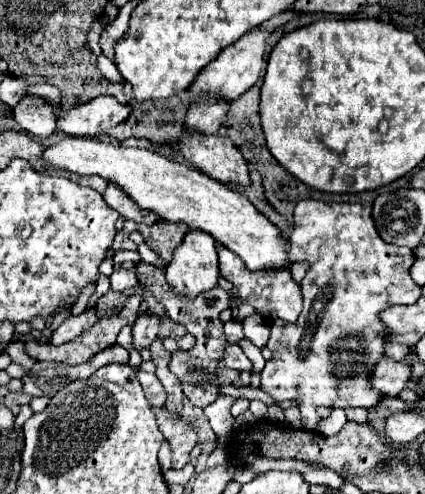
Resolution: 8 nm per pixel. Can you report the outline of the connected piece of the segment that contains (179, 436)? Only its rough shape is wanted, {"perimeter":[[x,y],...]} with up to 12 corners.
{"perimeter":[[152,408],[160,432],[172,448],[172,468],[184,468],[196,424],[172,420],[168,408]]}

